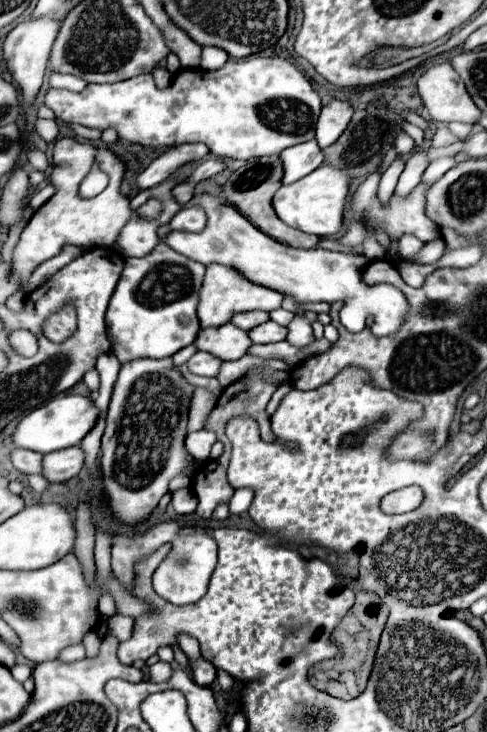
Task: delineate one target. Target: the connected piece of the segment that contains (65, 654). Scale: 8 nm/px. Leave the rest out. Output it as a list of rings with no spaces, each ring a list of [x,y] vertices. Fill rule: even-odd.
[[[82,644],[68,646],[58,654],[60,662],[76,662],[76,660],[82,660],[82,658],[84,658],[84,646]]]

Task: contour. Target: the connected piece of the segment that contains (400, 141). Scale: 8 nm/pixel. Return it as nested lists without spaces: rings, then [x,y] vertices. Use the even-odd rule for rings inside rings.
[[[398,132],[396,138],[394,138],[394,146],[396,146],[398,154],[406,156],[406,154],[410,154],[414,150],[414,140],[406,132]]]

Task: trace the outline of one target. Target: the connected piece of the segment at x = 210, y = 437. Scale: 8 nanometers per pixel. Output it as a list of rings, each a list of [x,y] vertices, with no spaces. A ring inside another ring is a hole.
[[[198,430],[188,434],[186,438],[186,450],[196,458],[196,460],[208,460],[210,448],[217,441],[217,437],[208,430]]]

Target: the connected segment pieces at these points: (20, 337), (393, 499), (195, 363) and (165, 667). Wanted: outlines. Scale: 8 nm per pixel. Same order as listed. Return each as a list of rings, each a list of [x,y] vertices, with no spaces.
[[[18,330],[10,334],[10,344],[12,348],[22,354],[22,356],[32,356],[32,352],[36,350],[36,336],[32,332],[26,330]]]
[[[408,486],[386,494],[380,500],[380,510],[386,514],[400,514],[418,508],[422,502],[422,490],[418,486]]]
[[[196,352],[190,360],[188,360],[188,370],[192,374],[198,376],[216,376],[218,368],[222,362],[218,362],[218,358],[206,354],[206,352]]]
[[[156,662],[156,664],[152,664],[152,666],[148,668],[148,672],[150,672],[150,678],[148,678],[148,680],[164,682],[164,680],[170,678],[170,674],[172,674],[172,666],[170,666],[168,662]]]

